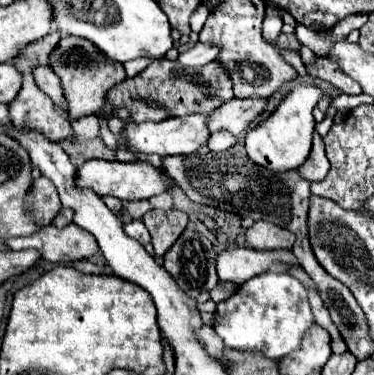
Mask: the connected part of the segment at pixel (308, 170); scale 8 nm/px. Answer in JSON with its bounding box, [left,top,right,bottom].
[299,132,329,182]

